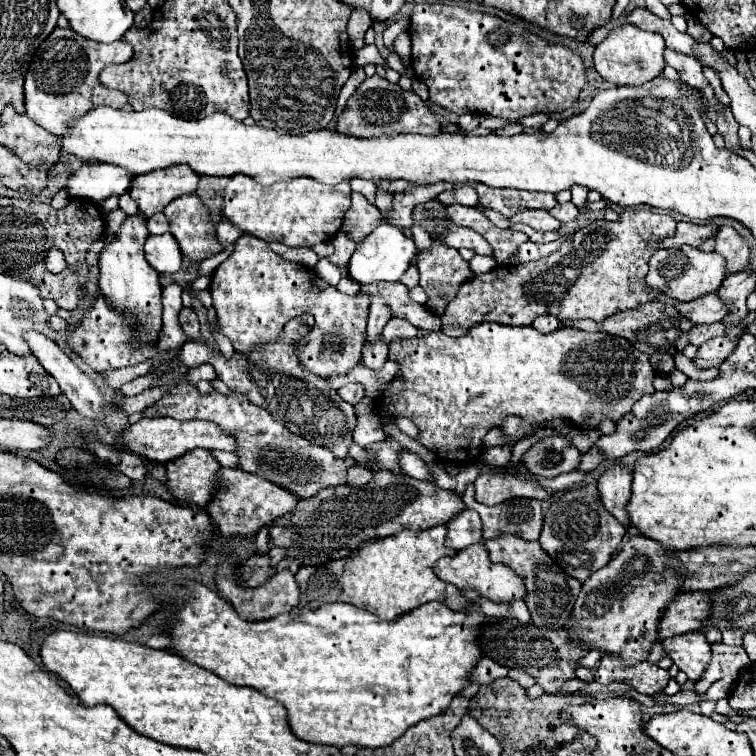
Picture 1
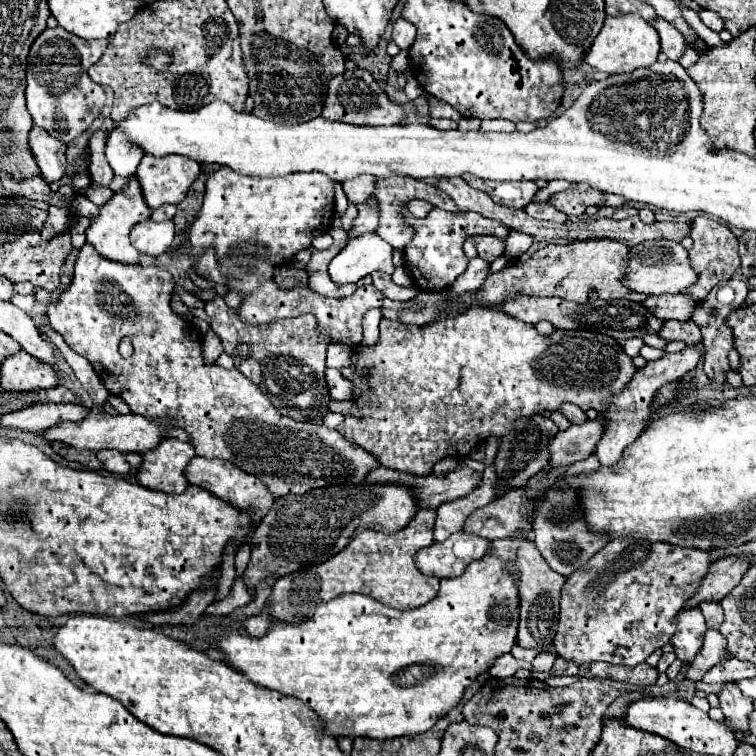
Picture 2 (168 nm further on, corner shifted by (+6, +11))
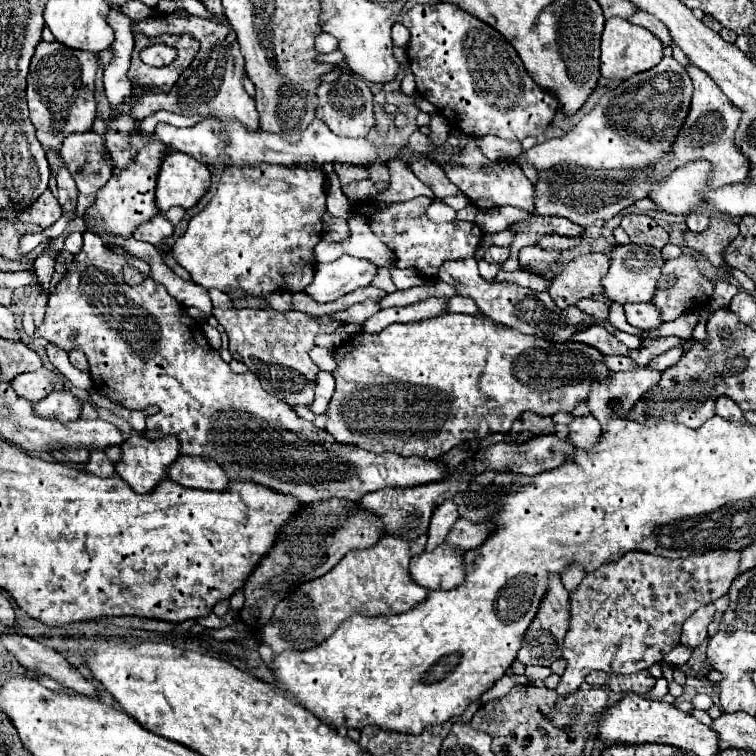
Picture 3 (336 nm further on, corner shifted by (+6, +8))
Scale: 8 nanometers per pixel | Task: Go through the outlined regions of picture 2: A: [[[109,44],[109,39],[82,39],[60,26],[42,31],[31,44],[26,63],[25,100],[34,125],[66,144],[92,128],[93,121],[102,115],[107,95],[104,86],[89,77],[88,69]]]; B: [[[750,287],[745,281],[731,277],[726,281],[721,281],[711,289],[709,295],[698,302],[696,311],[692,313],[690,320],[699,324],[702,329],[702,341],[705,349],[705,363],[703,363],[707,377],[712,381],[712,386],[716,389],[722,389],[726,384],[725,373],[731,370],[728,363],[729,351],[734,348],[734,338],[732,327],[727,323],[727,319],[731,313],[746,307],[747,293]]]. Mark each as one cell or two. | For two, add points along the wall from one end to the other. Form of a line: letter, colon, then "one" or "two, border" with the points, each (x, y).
A: one
B: one

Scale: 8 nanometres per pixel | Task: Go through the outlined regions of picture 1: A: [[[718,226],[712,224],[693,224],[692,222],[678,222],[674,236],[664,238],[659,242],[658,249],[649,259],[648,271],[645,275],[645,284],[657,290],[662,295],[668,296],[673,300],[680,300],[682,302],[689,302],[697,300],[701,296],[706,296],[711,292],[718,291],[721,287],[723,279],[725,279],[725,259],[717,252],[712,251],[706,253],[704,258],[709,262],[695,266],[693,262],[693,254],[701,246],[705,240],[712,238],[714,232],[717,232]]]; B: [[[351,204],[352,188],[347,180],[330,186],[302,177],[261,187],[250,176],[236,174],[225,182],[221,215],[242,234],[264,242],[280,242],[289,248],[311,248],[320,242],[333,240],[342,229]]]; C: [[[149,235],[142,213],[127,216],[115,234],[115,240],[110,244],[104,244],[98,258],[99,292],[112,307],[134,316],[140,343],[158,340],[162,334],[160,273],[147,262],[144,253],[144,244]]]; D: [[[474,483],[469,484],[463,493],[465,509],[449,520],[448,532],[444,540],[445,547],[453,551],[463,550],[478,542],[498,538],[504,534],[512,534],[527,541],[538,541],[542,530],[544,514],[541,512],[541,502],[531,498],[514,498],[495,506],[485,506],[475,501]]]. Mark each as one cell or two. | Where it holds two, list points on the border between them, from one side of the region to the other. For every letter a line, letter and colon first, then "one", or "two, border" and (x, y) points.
A: two, border (658, 249), (676, 248), (688, 244), (696, 250)
B: one
C: one
D: two, border (466, 508), (471, 508), (478, 514), (483, 540)

